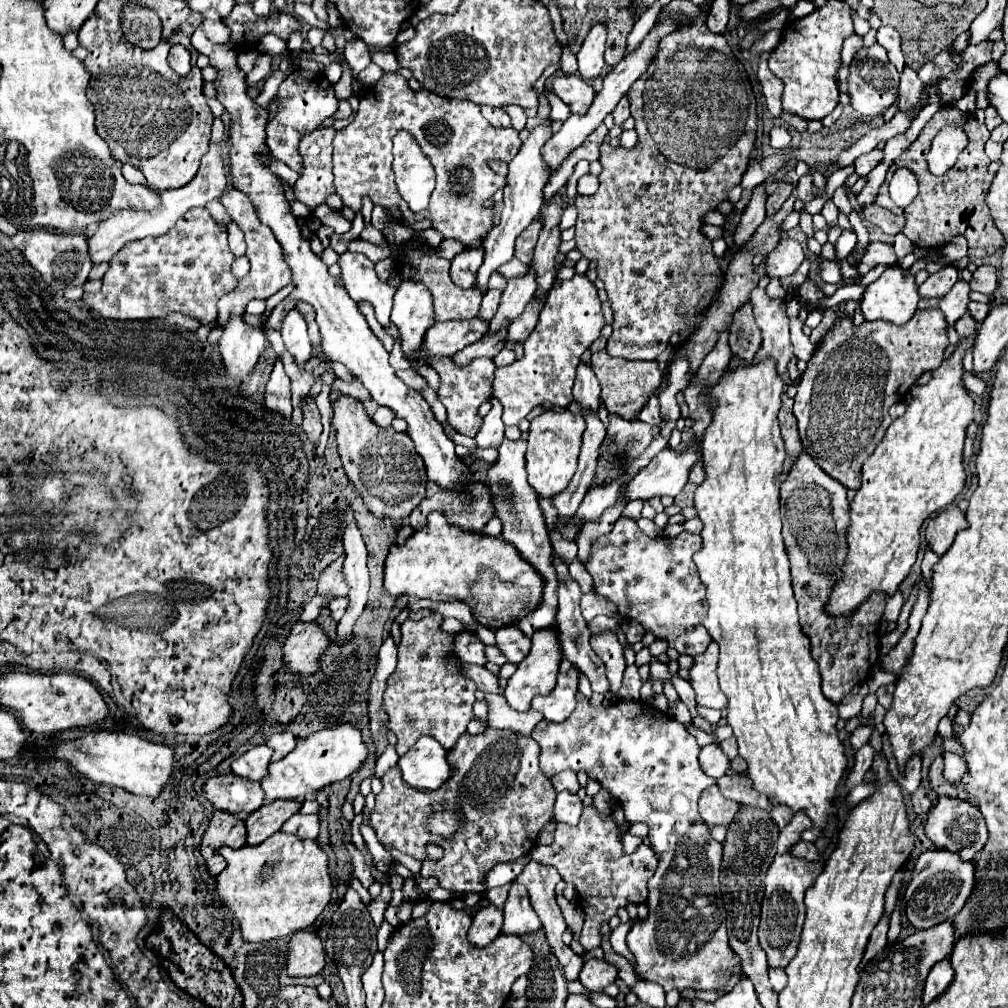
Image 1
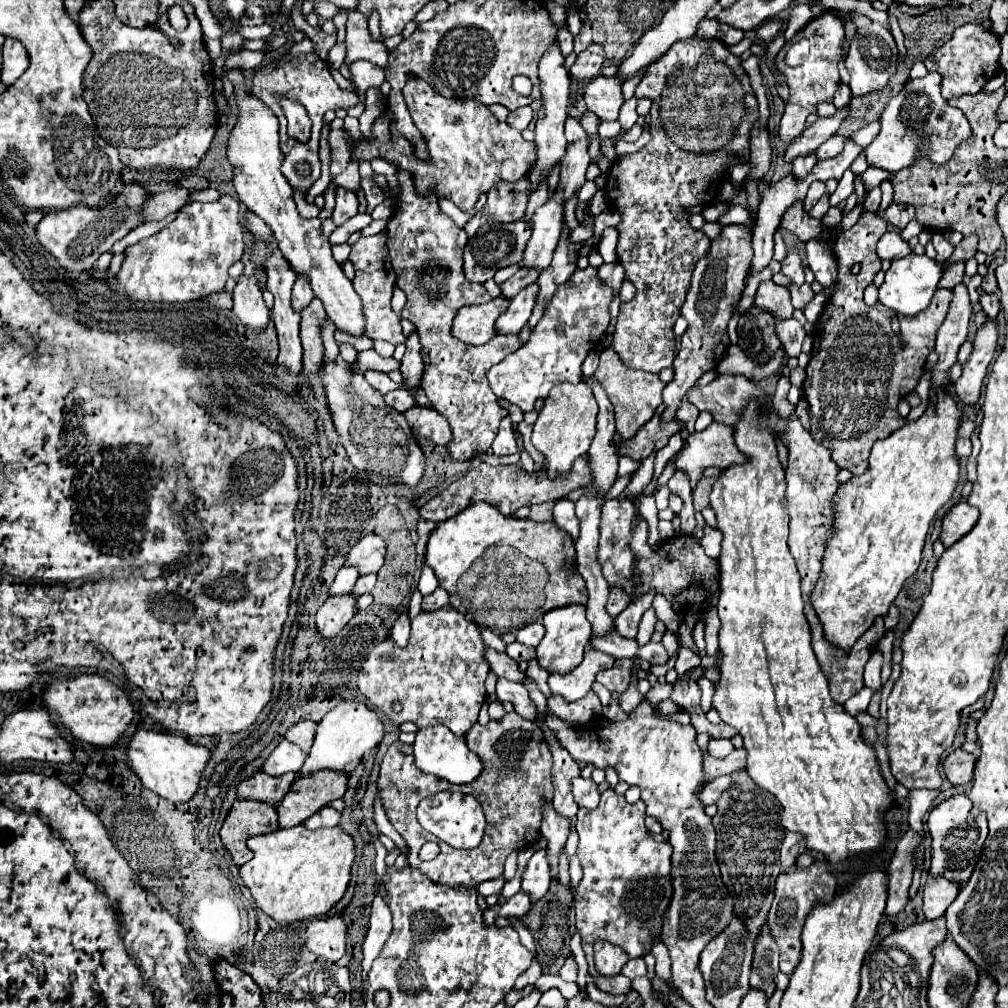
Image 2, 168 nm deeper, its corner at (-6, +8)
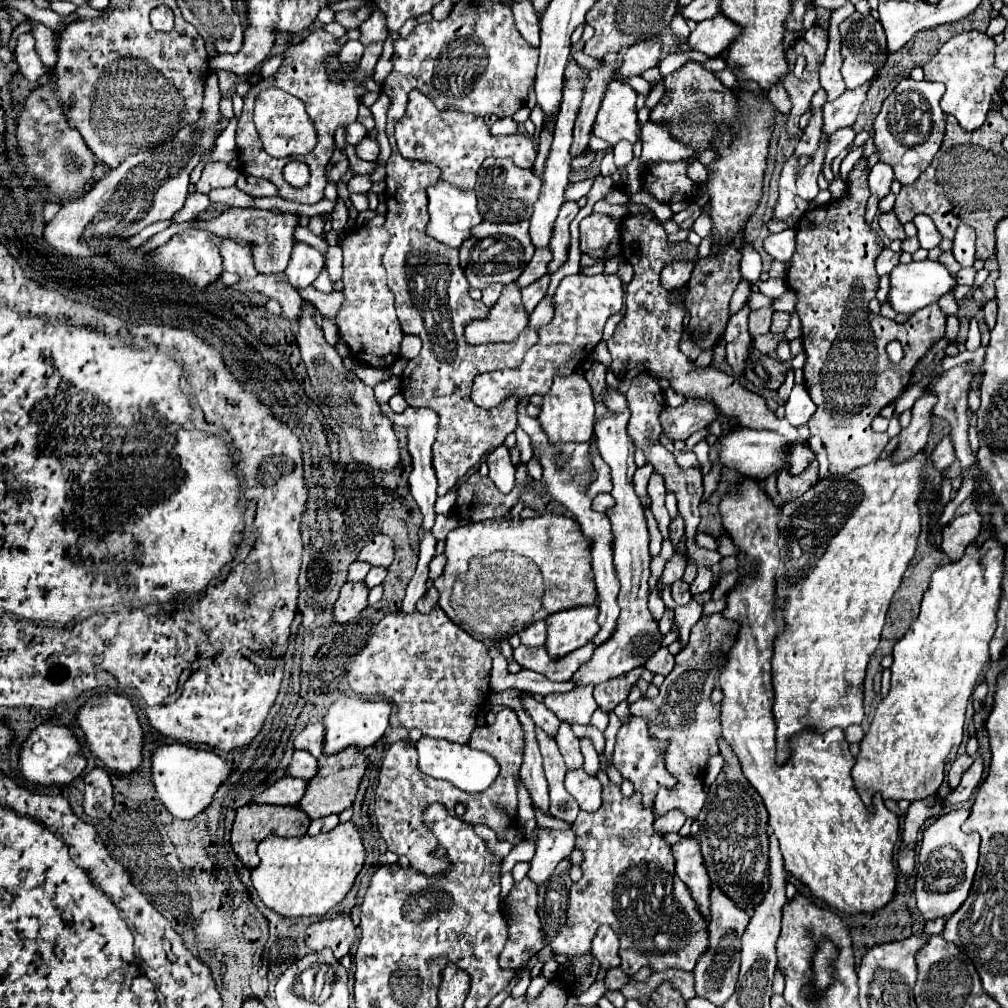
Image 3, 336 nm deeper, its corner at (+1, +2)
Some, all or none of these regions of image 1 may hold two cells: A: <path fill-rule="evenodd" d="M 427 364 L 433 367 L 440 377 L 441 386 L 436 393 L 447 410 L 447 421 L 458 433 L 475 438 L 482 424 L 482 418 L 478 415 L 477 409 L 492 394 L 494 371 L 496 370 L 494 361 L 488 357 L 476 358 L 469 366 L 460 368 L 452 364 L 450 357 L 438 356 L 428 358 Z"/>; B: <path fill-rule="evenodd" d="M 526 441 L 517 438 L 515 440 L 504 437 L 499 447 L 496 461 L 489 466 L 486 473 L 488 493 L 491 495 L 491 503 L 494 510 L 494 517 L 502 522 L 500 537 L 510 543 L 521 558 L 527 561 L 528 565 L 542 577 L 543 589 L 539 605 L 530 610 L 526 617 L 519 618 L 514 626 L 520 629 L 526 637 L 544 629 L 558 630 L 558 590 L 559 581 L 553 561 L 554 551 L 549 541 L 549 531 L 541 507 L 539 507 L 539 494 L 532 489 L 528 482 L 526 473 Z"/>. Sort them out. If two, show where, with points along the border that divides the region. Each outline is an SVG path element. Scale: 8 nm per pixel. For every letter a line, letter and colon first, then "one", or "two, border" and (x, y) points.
A: one
B: one

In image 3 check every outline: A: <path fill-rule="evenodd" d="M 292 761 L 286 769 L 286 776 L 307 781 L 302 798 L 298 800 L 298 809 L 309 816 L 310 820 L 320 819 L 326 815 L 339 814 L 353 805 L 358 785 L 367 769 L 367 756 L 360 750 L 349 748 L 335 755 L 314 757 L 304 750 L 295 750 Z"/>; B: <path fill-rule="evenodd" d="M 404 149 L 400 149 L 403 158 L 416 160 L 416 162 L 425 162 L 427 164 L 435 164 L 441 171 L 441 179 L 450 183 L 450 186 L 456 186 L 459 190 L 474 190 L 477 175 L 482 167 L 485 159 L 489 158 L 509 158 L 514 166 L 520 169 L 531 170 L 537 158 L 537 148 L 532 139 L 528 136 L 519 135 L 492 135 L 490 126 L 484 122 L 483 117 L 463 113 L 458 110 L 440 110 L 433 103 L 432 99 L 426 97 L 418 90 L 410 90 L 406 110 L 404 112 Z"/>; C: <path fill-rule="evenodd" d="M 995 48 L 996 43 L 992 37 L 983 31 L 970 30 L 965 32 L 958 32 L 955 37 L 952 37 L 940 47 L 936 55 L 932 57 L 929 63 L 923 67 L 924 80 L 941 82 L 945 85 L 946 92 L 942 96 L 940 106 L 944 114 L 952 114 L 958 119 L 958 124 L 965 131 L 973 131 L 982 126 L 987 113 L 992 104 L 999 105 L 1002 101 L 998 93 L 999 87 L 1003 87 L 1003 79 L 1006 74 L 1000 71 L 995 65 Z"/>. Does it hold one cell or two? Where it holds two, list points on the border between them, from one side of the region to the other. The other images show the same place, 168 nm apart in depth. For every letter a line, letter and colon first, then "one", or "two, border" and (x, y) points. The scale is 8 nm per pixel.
A: two, border (318, 758), (317, 770), (312, 777), (306, 780)
B: one
C: one

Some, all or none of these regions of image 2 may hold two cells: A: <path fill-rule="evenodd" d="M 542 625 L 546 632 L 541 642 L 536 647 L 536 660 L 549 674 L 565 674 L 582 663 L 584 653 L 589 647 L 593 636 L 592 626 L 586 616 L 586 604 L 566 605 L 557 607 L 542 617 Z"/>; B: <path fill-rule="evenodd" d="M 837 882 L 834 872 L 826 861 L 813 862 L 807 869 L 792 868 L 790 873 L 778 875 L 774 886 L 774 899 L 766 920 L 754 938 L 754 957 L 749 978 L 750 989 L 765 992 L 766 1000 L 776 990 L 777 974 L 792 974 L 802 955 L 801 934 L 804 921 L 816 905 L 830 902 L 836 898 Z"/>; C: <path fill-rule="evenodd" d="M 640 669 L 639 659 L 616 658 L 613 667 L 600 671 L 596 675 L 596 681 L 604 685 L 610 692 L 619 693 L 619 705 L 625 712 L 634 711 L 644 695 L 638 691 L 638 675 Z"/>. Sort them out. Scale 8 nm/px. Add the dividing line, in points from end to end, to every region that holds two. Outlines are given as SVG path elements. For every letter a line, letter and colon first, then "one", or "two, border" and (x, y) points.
A: one
B: two, border (767, 925), (779, 949), (778, 966), (780, 971)
C: two, border (634, 659), (630, 682), (627, 688), (620, 694)

